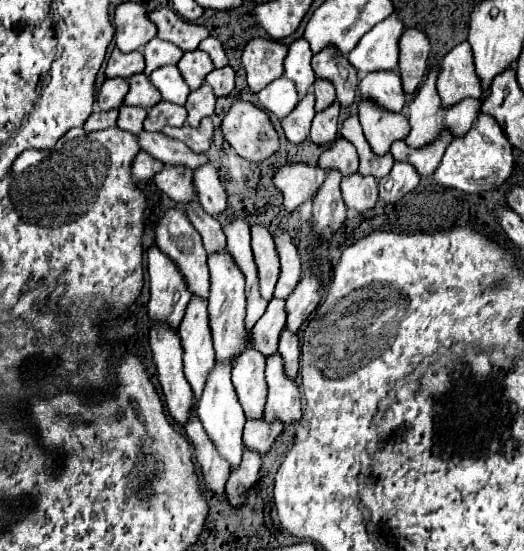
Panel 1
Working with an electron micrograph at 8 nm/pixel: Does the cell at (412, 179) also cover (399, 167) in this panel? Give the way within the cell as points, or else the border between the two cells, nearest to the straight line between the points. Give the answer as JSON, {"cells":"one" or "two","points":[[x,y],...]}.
{"cells":"one","points":[[406,171]]}

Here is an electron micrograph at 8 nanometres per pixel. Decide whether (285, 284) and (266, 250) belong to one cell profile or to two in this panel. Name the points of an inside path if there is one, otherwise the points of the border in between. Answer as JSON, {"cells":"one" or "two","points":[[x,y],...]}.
{"cells":"two","points":[[273,233],[273,239],[276,243],[277,248],[277,255],[279,255],[280,257],[281,264],[280,277],[278,278],[273,297]]}

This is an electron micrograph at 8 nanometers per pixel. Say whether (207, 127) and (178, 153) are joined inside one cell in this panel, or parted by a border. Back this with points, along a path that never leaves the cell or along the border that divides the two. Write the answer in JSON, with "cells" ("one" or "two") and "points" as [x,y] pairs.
{"cells":"two","points":[[161,132],[164,136],[168,136],[168,138],[173,138],[186,144],[196,154],[207,154]]}

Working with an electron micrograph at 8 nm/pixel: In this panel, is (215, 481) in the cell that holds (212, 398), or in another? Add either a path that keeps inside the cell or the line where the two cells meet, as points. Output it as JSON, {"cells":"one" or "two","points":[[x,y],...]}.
{"cells":"two","points":[[196,410],[206,434],[208,434],[214,446],[216,446],[220,456],[230,463],[232,470]]}

